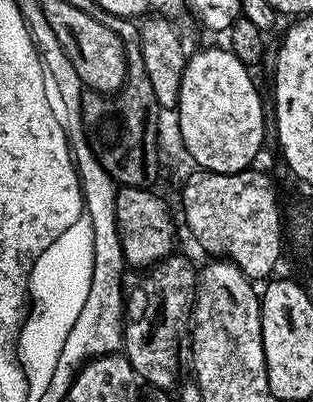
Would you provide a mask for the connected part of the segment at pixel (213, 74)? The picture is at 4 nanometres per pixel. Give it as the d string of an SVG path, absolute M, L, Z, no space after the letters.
M225 46L206 47L189 56L186 68L180 81L180 95L178 97L178 120L180 121L180 137L184 137L184 145L188 149L191 160L201 170L216 173L236 173L247 170L250 163L258 155L262 147L262 138L268 131L268 115L262 112L262 95L250 76L251 68L240 61Z

